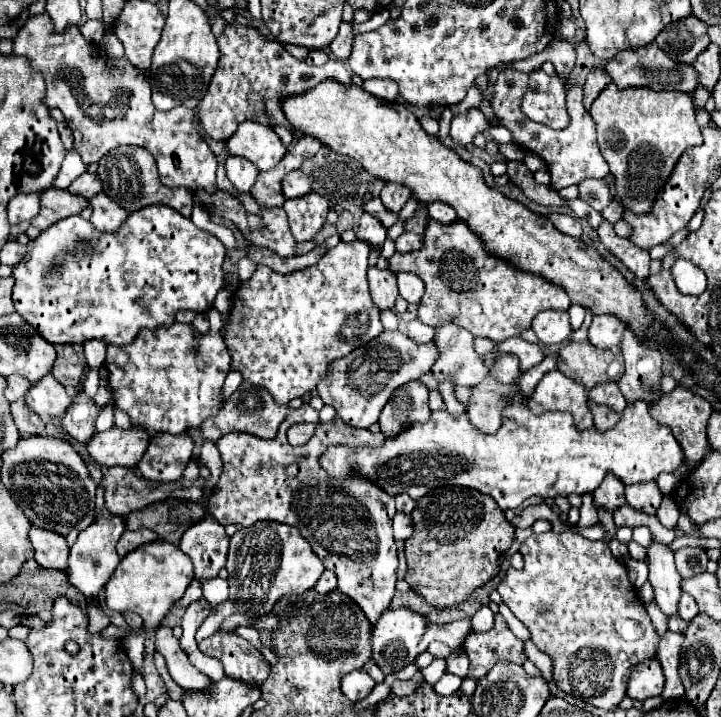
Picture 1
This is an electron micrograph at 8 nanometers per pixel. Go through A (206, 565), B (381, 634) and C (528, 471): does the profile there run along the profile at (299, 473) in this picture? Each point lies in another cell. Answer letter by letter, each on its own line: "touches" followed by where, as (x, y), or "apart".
A: touches (216, 519)
B: touches (380, 617)
C: touches (353, 474)

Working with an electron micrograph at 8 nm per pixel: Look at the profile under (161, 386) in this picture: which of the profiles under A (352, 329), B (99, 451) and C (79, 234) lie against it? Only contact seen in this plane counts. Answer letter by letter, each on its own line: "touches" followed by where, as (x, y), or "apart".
A: touches (227, 350)
B: touches (144, 428)
C: touches (140, 333)

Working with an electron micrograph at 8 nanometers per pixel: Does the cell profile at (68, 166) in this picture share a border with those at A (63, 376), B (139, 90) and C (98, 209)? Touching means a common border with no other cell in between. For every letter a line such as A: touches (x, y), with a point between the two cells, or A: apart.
A: apart
B: touches (79, 155)
C: apart

